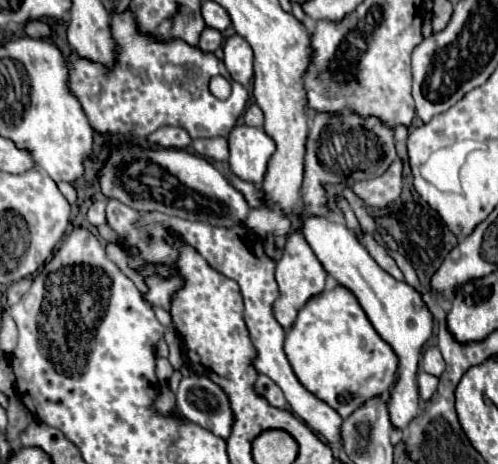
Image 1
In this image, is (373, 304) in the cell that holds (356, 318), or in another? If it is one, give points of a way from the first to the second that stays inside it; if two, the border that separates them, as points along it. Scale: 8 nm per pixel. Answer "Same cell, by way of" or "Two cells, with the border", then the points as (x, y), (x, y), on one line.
Two cells, with the border (349, 289), (359, 300), (359, 304), (365, 310), (367, 318), (373, 324), (373, 328), (377, 330), (379, 336)

